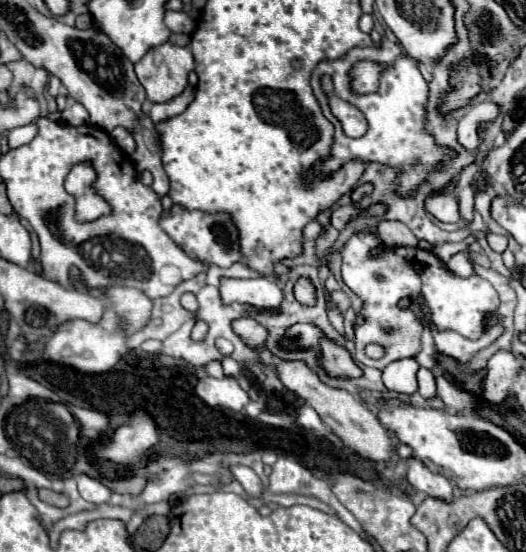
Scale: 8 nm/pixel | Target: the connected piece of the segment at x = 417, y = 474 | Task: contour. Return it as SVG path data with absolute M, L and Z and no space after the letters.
M409 459L409 473L407 473L407 481L411 483L413 489L427 493L429 497L435 499L443 499L445 503L451 503L453 493L451 493L451 483L437 473L431 473L419 459Z

